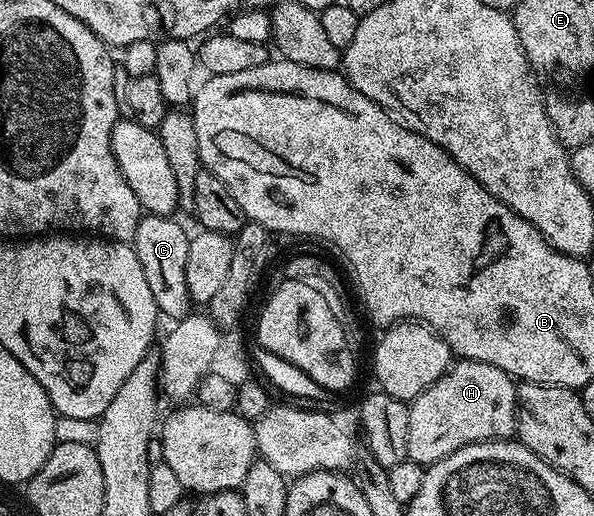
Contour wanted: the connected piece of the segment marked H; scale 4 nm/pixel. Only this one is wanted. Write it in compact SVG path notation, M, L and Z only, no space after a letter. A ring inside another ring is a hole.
M470 358L454 361L442 378L435 380L435 384L408 403L408 461L418 462L421 467L428 468L467 444L512 439L517 432L517 388L515 379L503 372L503 368L495 368L495 364L483 364Z

